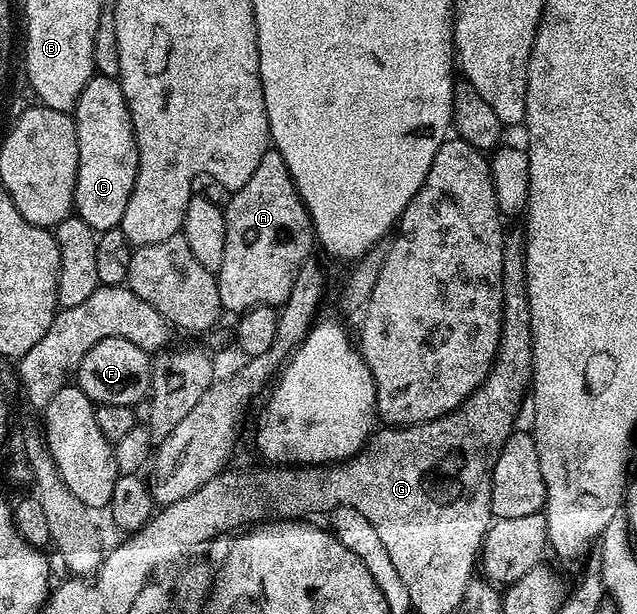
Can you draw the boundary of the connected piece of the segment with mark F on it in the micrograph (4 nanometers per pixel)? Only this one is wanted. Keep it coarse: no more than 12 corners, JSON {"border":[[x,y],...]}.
{"border":[[127,338],[87,350],[75,384],[94,405],[151,392],[150,353]]}

